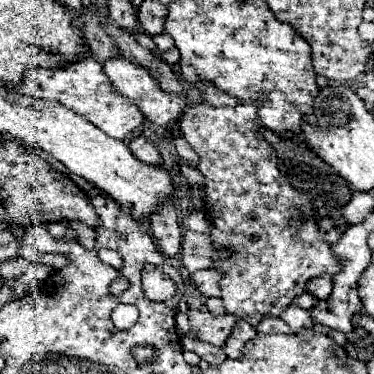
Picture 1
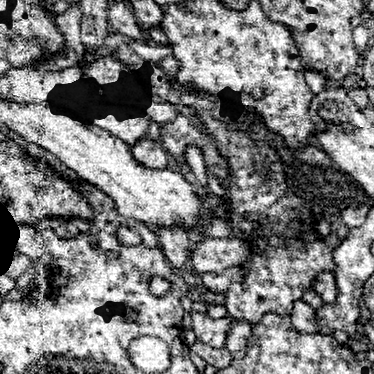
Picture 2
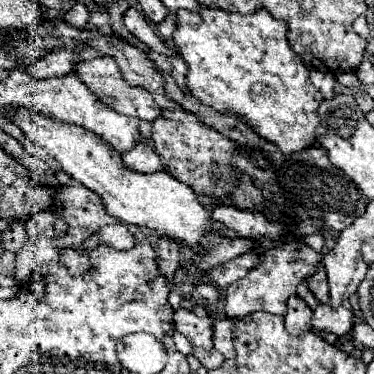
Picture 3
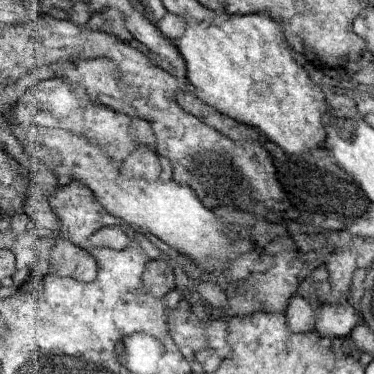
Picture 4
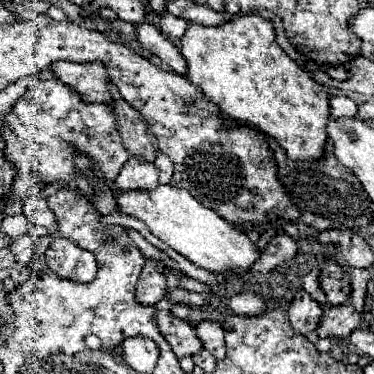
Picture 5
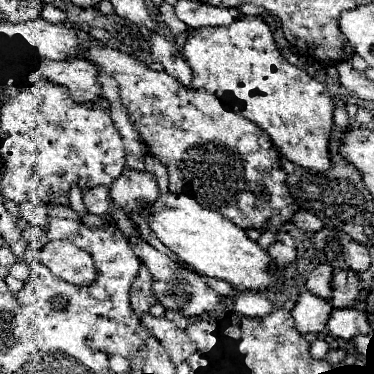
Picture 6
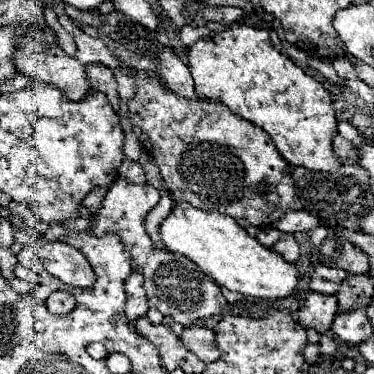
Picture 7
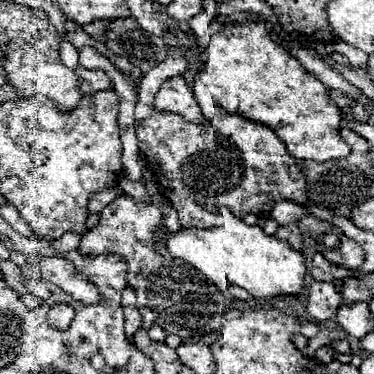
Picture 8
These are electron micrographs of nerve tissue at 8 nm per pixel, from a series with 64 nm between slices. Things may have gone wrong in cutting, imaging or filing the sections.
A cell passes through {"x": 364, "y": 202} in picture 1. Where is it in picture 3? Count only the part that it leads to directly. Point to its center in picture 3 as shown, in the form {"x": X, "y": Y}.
{"x": 336, "y": 221}

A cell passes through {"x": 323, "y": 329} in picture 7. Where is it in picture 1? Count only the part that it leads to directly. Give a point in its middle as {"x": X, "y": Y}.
{"x": 299, "y": 319}

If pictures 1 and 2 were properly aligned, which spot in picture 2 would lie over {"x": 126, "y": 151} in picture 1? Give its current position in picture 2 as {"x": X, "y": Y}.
{"x": 133, "y": 151}

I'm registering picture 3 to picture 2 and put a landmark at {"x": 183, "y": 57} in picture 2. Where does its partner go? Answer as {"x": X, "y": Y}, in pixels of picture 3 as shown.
{"x": 190, "y": 57}

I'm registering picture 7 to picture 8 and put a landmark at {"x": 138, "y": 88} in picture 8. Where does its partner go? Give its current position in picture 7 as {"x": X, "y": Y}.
{"x": 137, "y": 78}

